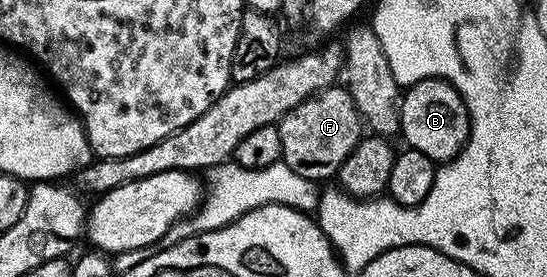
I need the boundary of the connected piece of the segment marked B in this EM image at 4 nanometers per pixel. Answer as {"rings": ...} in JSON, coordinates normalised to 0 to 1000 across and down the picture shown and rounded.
{"rings":[[[771,285],[764,300],[751,300],[740,318],[731,357],[731,412],[735,419],[733,498],[742,498],[744,534],[775,552],[795,581],[821,581],[843,545],[859,491],[859,412],[841,350],[841,336],[823,300],[810,285]]]}

